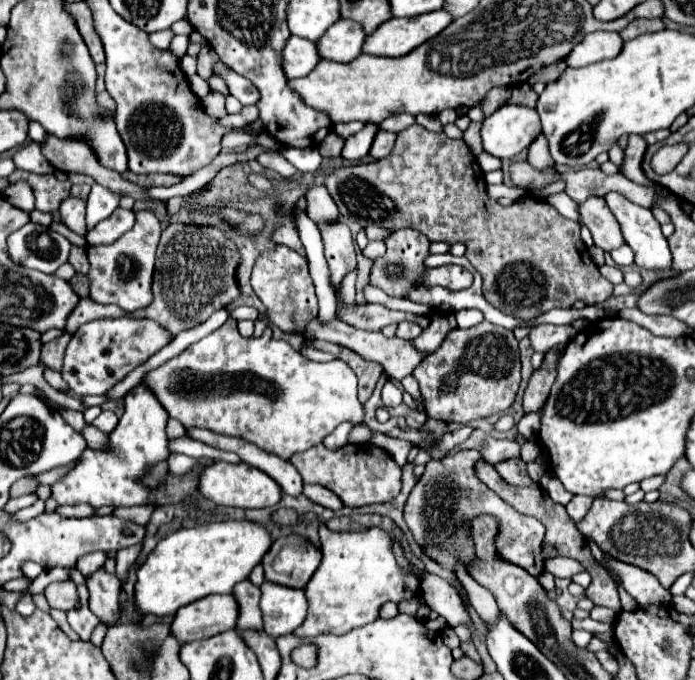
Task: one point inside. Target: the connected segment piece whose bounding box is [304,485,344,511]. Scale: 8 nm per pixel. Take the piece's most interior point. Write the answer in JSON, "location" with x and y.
{"location":[317,493]}

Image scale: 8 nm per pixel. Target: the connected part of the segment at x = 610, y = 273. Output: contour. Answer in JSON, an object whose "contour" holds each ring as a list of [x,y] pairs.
{"contour":[[[602,265],[600,267],[600,273],[608,279],[608,281],[612,281],[614,285],[620,285],[622,281],[624,281],[624,275],[622,275],[622,271],[618,269],[618,267],[610,267],[610,265]]]}

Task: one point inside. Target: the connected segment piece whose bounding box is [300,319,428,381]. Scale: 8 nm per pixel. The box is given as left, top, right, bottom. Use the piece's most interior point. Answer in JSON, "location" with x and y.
{"location":[399,357]}

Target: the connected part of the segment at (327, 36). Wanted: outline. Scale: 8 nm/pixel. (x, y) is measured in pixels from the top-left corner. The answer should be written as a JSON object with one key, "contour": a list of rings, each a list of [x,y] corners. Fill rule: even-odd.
{"contour":[[[338,19],[320,39],[318,49],[322,59],[338,61],[338,63],[350,63],[362,53],[362,45],[366,41],[366,33],[362,25],[356,21]]]}

